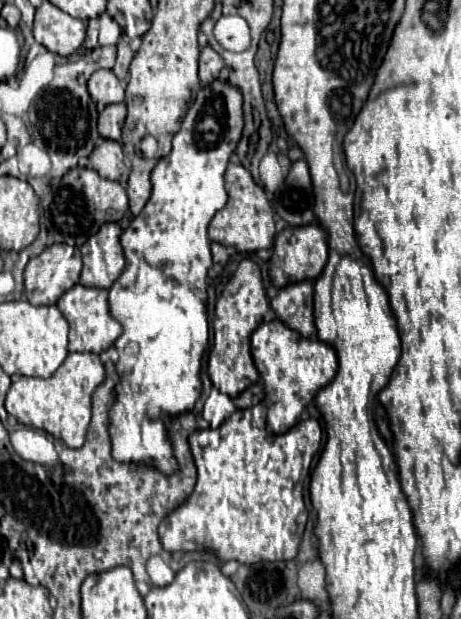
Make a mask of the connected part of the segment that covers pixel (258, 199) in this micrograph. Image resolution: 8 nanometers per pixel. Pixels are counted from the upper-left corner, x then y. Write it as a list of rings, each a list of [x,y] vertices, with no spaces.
[[[228,164],[224,174],[224,186],[228,194],[228,202],[222,210],[216,212],[208,226],[210,240],[232,246],[238,252],[256,252],[260,248],[272,248],[274,244],[274,214],[270,208],[270,202],[266,200],[266,192],[252,180],[250,172],[242,164]]]

